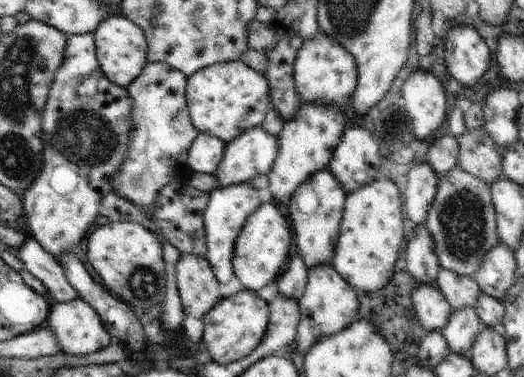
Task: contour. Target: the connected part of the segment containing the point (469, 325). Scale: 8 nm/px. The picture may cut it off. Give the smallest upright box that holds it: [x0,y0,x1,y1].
[442,307,482,355]

